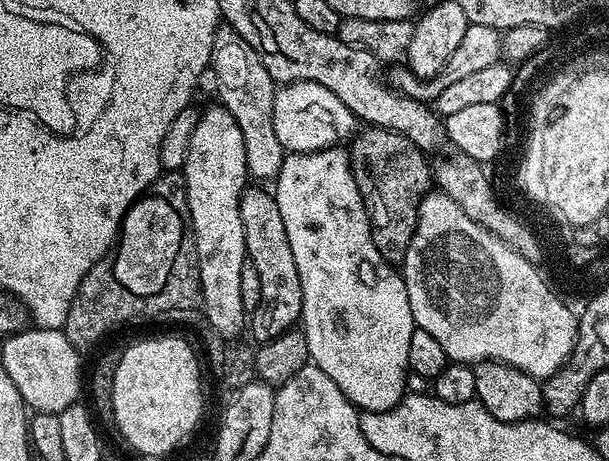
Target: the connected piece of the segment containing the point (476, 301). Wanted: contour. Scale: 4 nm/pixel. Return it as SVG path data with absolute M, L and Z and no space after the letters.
M440 190L430 191L429 195L424 196L421 200L421 205L417 211L415 234L411 238L411 246L407 246L407 254L403 261L403 275L407 286L407 298L411 302L414 325L427 330L427 334L431 334L439 341L439 346L443 346L443 354L447 354L450 362L470 366L486 362L506 364L523 370L523 374L534 376L538 382L544 382L570 360L577 340L578 326L578 317L575 312L568 308L570 305L564 299L558 297L557 293L550 288L549 280L542 275L534 261L523 258L511 246L503 243L498 236L487 231L479 222L467 218L467 214L463 214L459 205Z

